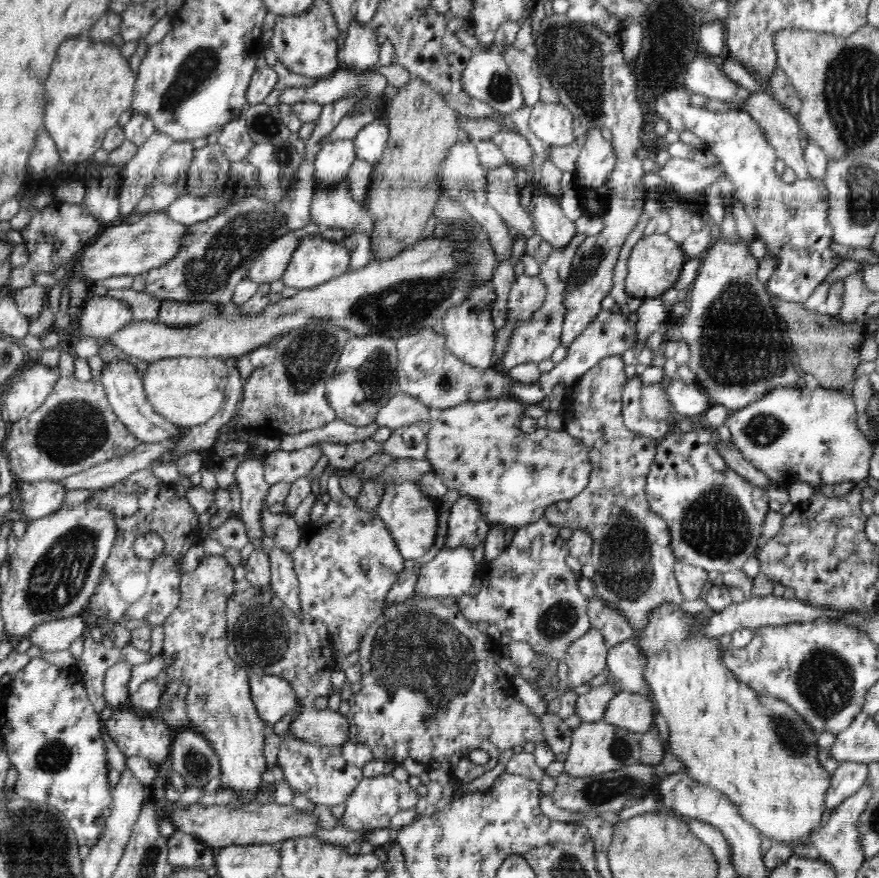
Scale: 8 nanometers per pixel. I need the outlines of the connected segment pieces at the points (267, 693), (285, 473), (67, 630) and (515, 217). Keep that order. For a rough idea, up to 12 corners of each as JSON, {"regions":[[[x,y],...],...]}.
{"regions":[[[252,672],[257,713],[270,727],[294,709],[285,678]],[[318,445],[292,452],[270,447],[265,482],[293,484],[308,477],[322,454]],[[83,615],[35,626],[28,637],[42,652],[71,648]],[[503,164],[485,170],[488,204],[526,237],[532,212],[522,209],[514,176]]]}

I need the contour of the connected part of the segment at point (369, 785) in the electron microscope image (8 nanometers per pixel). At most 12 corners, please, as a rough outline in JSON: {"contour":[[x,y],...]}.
{"contour":[[391,774],[364,777],[346,800],[343,826],[387,828],[398,812],[430,810]]}

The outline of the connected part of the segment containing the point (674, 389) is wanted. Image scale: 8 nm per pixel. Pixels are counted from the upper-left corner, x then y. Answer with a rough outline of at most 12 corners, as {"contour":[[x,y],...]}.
{"contour":[[679,377],[665,382],[674,412],[706,412],[710,399],[699,384]]}

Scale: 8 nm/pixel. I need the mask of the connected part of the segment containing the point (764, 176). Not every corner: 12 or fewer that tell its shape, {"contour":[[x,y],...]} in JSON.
{"contour":[[684,84],[656,99],[694,133],[779,264],[773,299],[806,302],[834,255],[826,185],[791,185],[742,110],[692,106]]}

